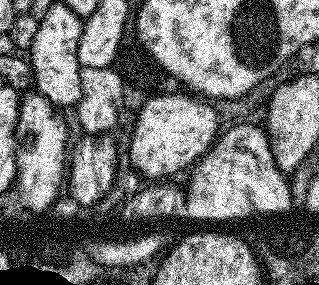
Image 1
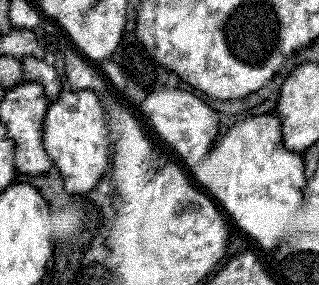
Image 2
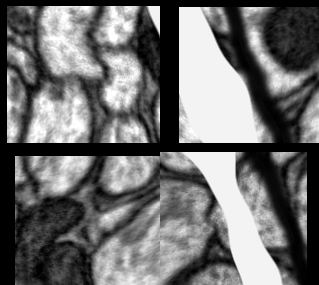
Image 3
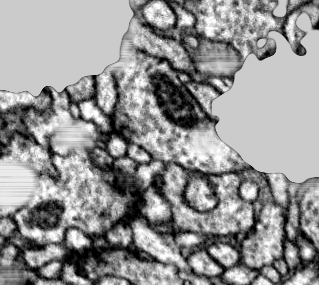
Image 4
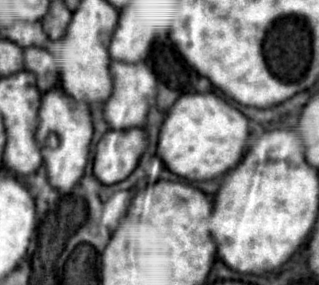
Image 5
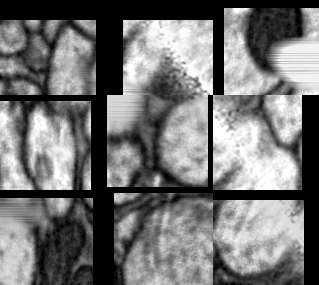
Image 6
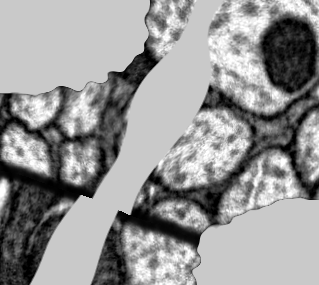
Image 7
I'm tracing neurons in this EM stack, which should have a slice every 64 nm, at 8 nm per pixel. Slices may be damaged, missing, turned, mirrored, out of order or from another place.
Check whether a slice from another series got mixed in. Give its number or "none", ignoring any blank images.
4

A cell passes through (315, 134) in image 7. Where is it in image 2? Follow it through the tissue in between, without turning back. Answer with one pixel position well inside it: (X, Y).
(307, 105)

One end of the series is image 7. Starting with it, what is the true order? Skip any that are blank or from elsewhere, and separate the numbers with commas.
7, 1, 5, 6, 3, 2

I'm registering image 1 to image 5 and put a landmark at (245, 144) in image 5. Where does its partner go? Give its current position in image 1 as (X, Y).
(214, 133)

